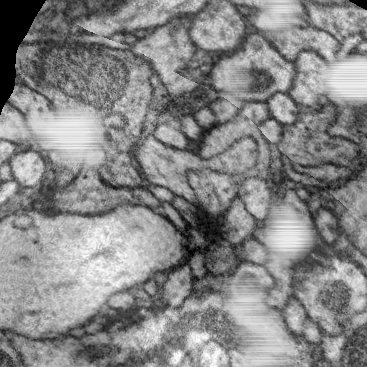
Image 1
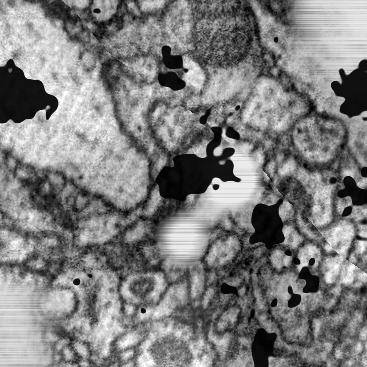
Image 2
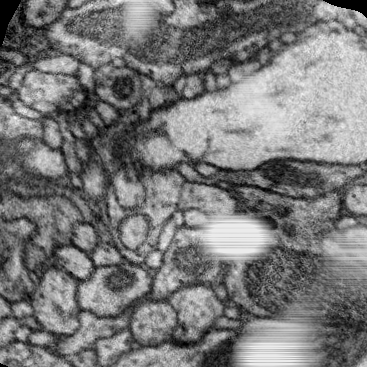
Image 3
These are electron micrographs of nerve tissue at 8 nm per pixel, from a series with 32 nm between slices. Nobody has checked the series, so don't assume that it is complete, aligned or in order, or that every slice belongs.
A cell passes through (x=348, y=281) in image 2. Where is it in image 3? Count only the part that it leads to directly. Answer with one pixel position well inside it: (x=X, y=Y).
(x=54, y=306)

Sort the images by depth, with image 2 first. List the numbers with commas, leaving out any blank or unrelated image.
2, 1, 3

